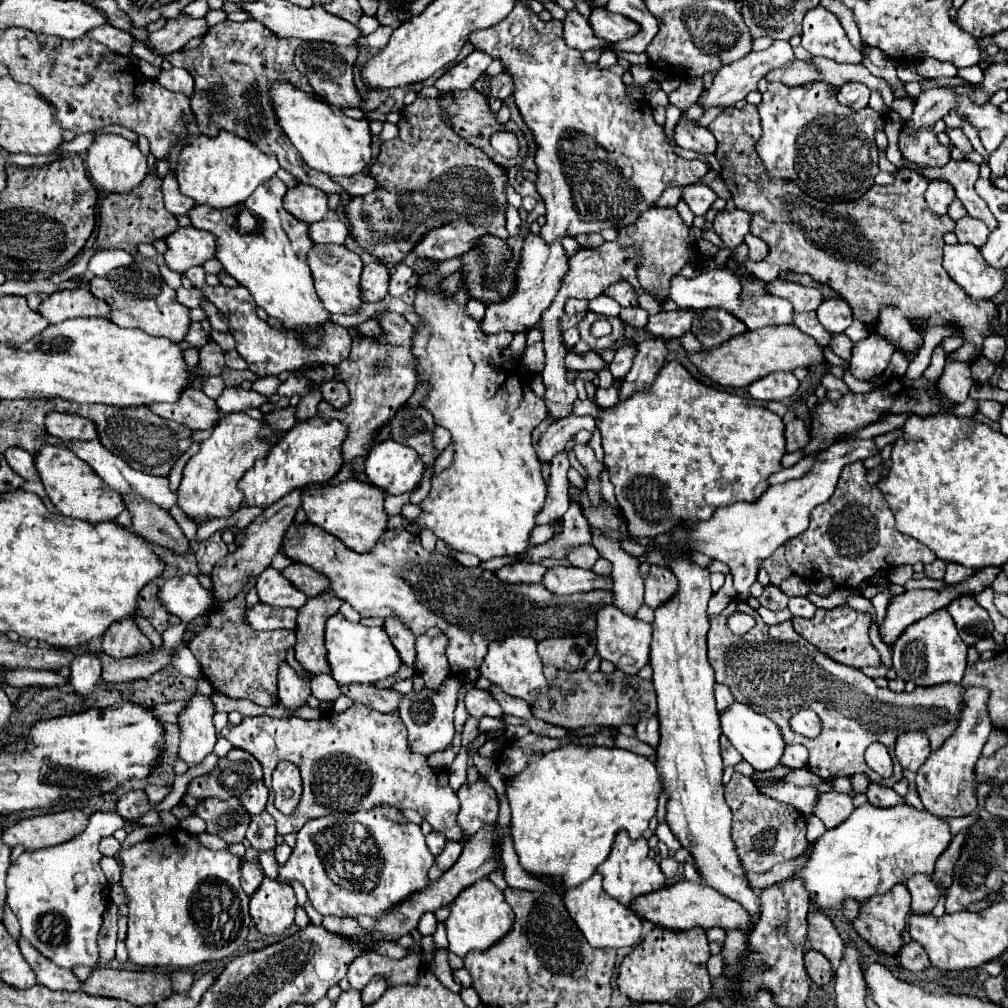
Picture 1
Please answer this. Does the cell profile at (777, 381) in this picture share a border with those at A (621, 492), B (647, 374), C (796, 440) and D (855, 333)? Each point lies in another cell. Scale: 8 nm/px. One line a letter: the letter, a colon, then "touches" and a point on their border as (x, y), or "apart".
A: touches (755, 400)
B: apart
C: apart
D: apart

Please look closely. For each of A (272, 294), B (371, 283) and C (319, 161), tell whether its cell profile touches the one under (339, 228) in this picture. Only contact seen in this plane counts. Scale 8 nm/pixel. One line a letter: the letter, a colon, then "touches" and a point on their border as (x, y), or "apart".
A: touches (308, 236)
B: apart
C: apart

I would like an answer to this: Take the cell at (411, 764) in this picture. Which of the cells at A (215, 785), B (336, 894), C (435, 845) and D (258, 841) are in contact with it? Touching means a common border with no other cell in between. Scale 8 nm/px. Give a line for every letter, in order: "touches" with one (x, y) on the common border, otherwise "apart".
A: touches (254, 757)
B: touches (349, 813)
C: touches (441, 833)
D: touches (274, 820)

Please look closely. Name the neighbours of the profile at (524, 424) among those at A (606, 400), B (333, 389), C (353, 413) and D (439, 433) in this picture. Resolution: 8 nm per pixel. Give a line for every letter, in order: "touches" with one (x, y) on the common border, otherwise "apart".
A: apart
B: apart
C: touches (413, 355)
D: touches (447, 430)

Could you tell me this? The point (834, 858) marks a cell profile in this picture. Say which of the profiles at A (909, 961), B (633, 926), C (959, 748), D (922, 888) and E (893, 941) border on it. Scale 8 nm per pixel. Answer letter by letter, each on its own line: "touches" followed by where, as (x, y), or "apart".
A: apart
B: apart
C: touches (935, 815)
D: touches (917, 873)
E: touches (882, 893)

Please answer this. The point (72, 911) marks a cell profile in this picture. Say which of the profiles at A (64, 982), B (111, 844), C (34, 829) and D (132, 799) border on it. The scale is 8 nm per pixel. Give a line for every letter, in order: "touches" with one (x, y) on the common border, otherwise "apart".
A: touches (44, 955)
B: touches (100, 842)
C: touches (61, 843)
D: touches (118, 813)

